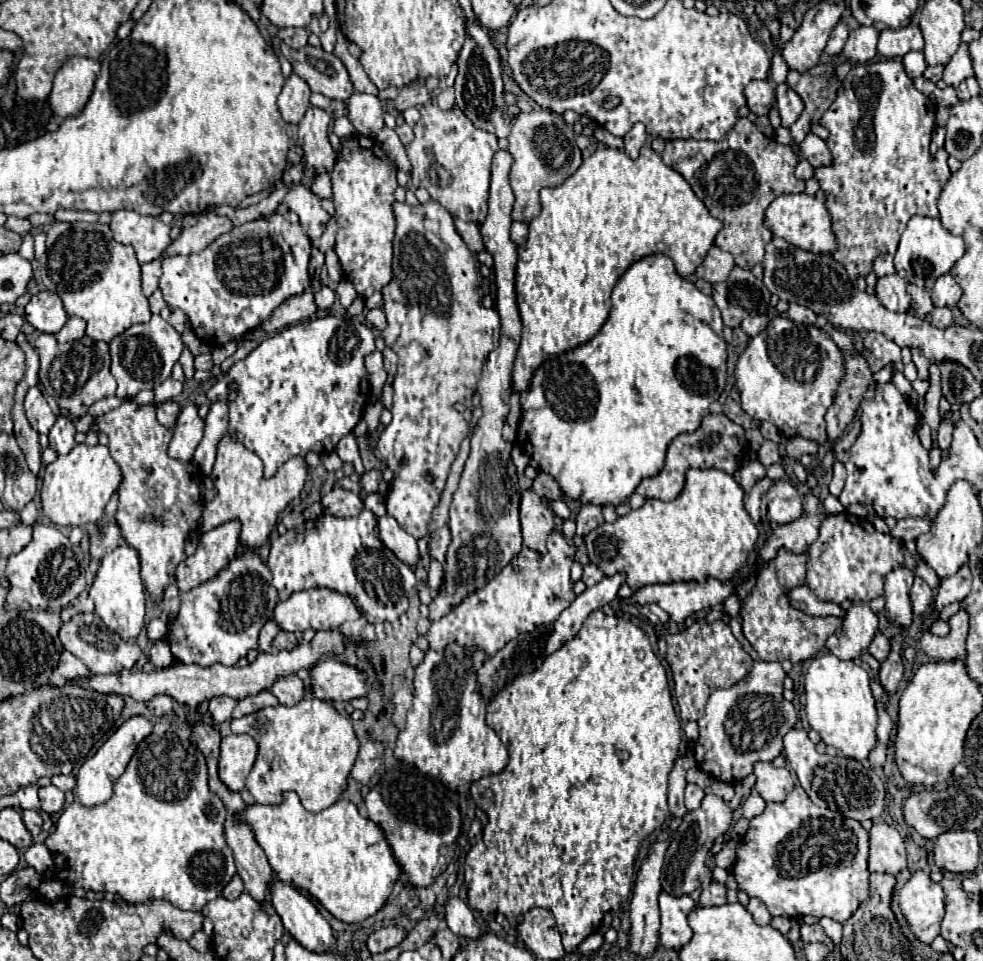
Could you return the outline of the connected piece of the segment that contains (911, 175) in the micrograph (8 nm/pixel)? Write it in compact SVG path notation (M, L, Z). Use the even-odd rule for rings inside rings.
M878 60L878 62L866 62L866 64L854 64L852 70L846 74L846 78L842 80L842 86L840 86L840 96L834 100L834 104L828 108L828 112L820 118L820 124L830 132L826 144L834 156L834 164L828 166L826 170L824 168L816 168L816 174L814 178L820 182L820 190L826 194L826 206L828 206L828 212L832 216L832 228L836 232L836 238L838 238L838 250L832 254L840 264L844 264L844 268L848 268L848 276L856 282L856 278L862 274L866 276L870 270L872 270L872 262L878 254L886 254L886 252L896 252L898 248L898 240L906 228L906 222L916 214L916 216L938 216L938 198L940 198L940 192L950 176L950 168L946 164L946 160L936 160L934 154L930 154L930 138L932 138L932 130L934 130L934 116L936 116L936 106L930 102L928 96L924 96L920 90L916 90L912 78L906 74L904 70L904 64L902 60Z

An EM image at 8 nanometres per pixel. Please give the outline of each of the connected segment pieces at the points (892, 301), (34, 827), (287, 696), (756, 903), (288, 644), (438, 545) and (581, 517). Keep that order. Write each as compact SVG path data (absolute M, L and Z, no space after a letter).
M898 274L880 276L876 280L876 296L880 304L894 312L906 312L910 308L910 296L906 292L904 280L900 280Z
M24 810L22 816L24 816L26 828L28 828L30 834L36 838L36 836L42 832L42 818L40 818L40 812L38 812L38 810Z
M290 674L290 676L276 678L274 684L268 688L268 692L272 692L280 700L280 704L292 706L292 704L296 704L296 702L300 702L304 698L306 686L298 676Z
M750 898L750 904L746 906L746 910L754 916L756 924L770 924L770 920L772 920L768 908L760 900L756 900L756 898Z
M280 630L278 636L276 636L274 642L272 642L272 648L274 648L274 650L292 650L292 648L296 648L296 646L298 646L296 636L294 636L292 632L284 632L284 630Z
M442 526L442 528L434 530L434 532L430 534L430 540L428 540L430 556L436 558L438 562L444 562L444 554L446 554L446 548L448 548L450 542L452 542L452 536L450 536L448 526Z
M584 504L578 512L578 518L576 518L576 534L584 536L588 534L592 528L600 526L604 522L604 516L602 516L602 508L596 506L596 504Z

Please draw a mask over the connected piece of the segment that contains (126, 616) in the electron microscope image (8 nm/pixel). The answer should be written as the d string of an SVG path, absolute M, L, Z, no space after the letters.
M122 544L102 558L94 584L90 588L90 598L96 604L96 614L112 632L120 634L124 640L134 640L138 636L144 624L146 594L144 594L144 582L140 576L140 556L130 544Z

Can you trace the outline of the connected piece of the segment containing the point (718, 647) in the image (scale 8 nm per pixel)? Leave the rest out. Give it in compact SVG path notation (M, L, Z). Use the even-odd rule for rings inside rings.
M704 617L698 618L682 634L666 634L664 628L656 624L656 636L660 654L666 658L672 670L674 692L680 706L682 722L700 720L708 696L718 688L730 688L736 682L740 682L748 674L752 664L750 654L742 650L742 646L730 632L730 626L722 620L708 623Z

